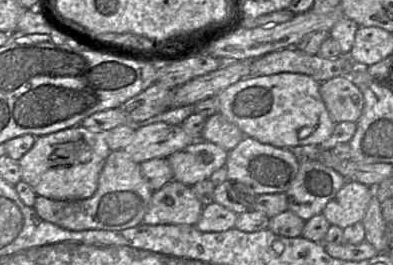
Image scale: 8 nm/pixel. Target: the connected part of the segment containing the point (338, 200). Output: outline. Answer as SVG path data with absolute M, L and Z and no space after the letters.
M347 182L325 206L322 215L330 225L345 229L362 222L372 198L372 188Z

